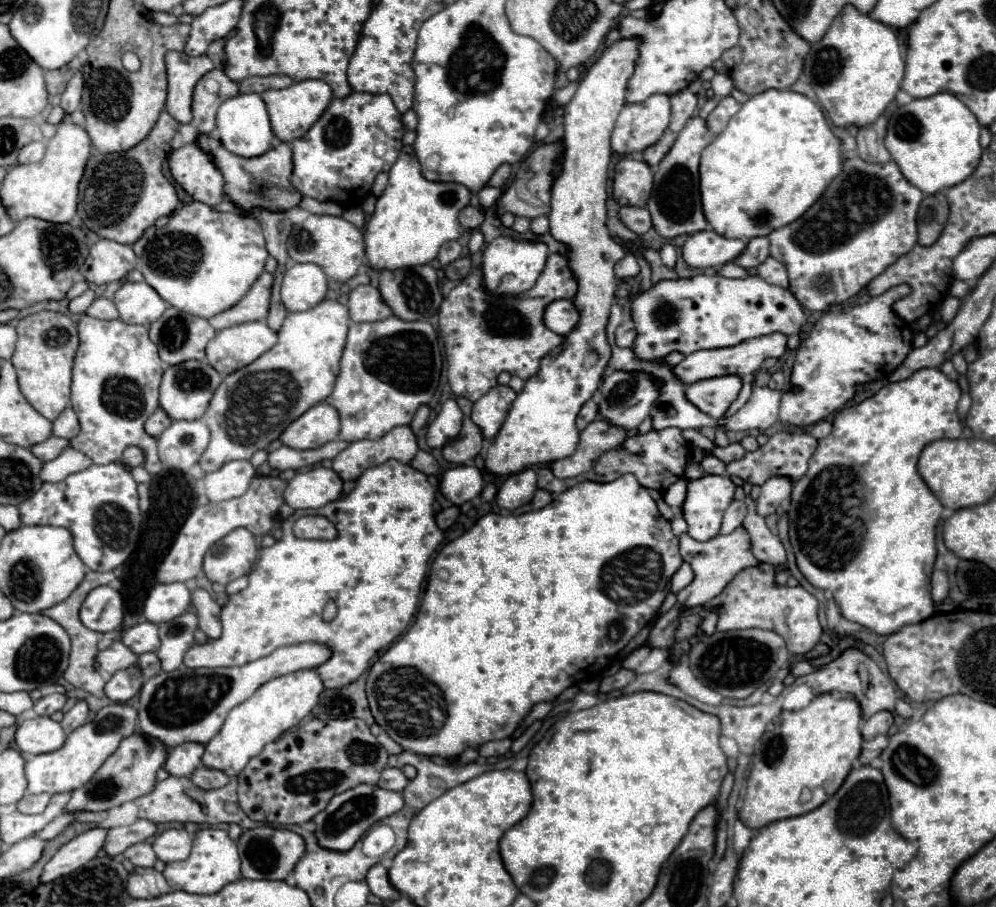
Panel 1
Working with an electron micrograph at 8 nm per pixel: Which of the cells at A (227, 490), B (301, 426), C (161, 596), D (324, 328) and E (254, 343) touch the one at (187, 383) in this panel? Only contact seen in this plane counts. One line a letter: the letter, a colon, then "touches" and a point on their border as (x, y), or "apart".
A: apart
B: apart
C: apart
D: touches (211, 396)
E: touches (216, 370)

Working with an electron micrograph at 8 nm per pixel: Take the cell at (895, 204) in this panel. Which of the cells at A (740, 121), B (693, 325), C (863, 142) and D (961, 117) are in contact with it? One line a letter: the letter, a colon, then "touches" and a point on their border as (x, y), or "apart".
A: touches (814, 203)
B: touches (797, 300)
C: touches (870, 161)
D: touches (906, 178)

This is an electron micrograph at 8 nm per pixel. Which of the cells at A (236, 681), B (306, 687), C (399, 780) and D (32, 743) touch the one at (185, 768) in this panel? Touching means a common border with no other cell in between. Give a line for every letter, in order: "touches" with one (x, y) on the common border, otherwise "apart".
A: touches (185, 742)
B: touches (202, 753)
C: apart
D: apart

